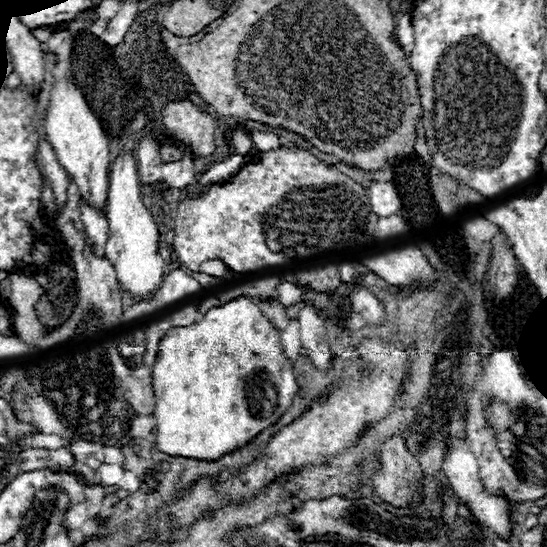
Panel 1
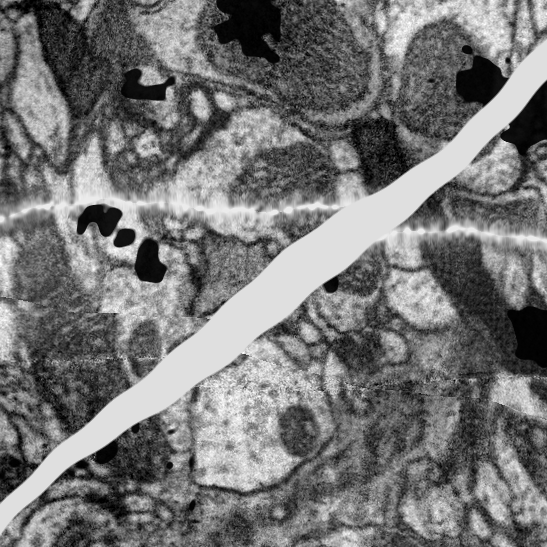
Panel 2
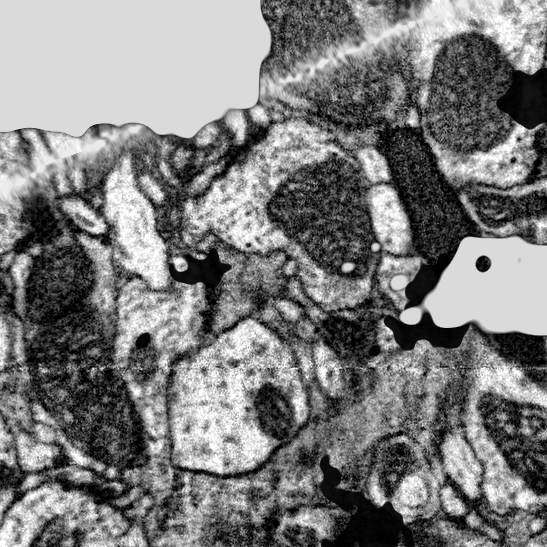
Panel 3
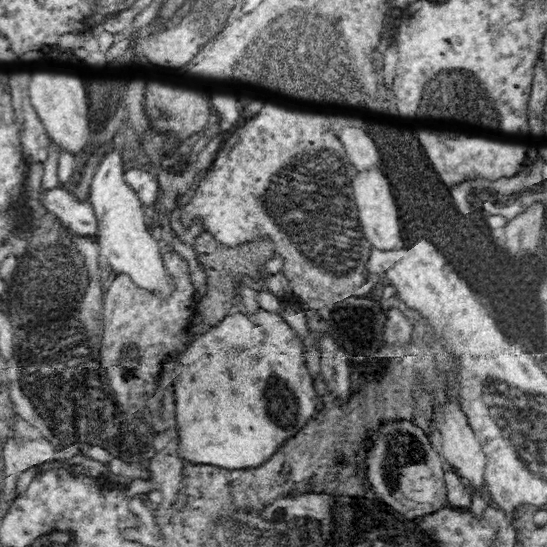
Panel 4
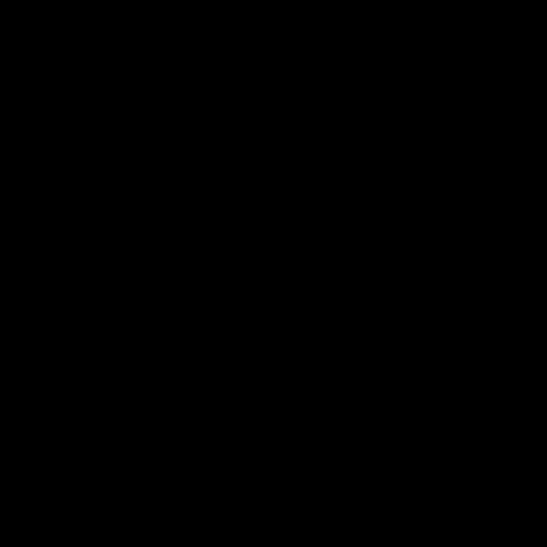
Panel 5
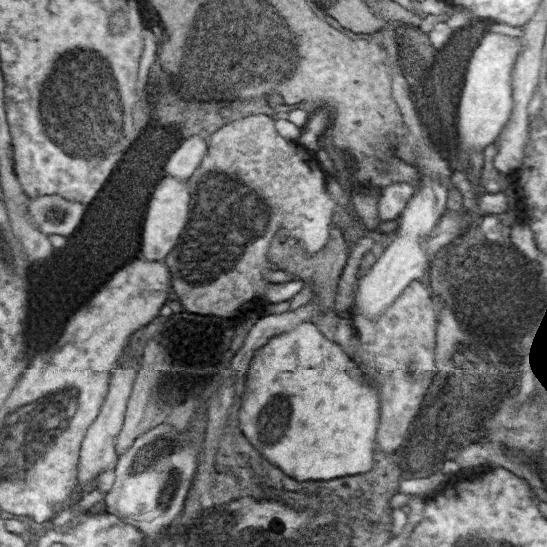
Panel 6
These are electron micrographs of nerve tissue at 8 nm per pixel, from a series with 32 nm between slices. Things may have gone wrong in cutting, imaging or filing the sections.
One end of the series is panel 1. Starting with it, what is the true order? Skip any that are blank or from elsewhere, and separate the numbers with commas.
1, 2, 3, 4, 6

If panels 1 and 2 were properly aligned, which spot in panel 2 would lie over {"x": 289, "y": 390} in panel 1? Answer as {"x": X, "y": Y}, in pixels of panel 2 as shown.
{"x": 327, "y": 425}

